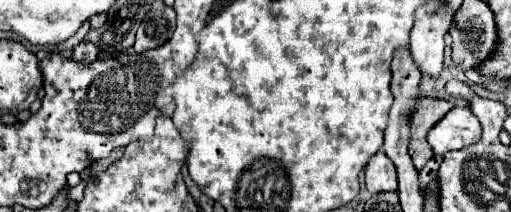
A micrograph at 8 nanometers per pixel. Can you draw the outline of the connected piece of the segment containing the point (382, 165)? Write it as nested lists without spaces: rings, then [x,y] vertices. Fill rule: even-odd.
[[[382,151],[376,153],[366,165],[366,187],[372,195],[398,189],[396,167],[392,167],[392,161]]]

